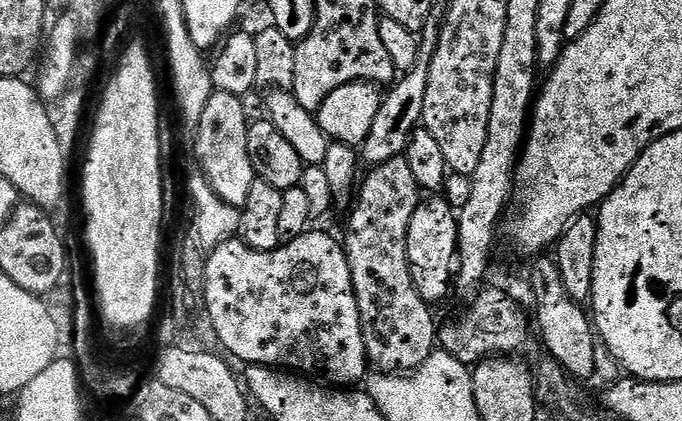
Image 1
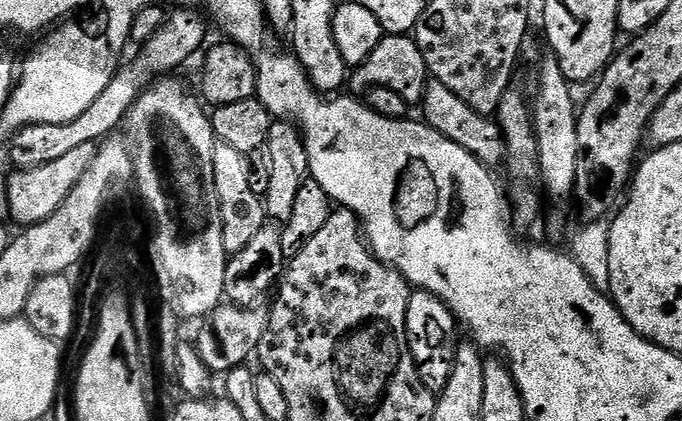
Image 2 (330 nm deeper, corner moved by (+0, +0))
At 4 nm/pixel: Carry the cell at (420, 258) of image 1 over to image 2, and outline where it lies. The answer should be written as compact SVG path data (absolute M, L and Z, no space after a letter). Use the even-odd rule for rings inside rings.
M416 290L408 297L406 306L406 334L408 335L408 349L416 363L418 378L422 378L422 386L434 394L440 393L450 382L452 364L456 361L458 347L458 321L456 315L434 294L423 290Z

